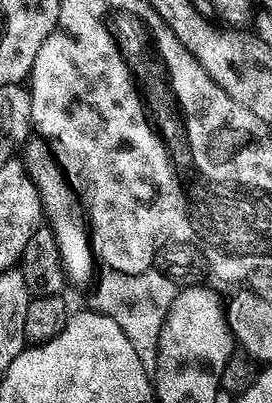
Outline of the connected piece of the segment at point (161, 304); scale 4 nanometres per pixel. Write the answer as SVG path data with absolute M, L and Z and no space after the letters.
M104 267L102 271L99 277L94 277L95 285L91 288L91 297L88 298L86 307L113 318L121 326L121 330L125 330L125 338L133 342L133 350L137 350L137 358L141 358L144 373L154 373L161 330L175 301L177 285L157 270L121 274L121 270Z

